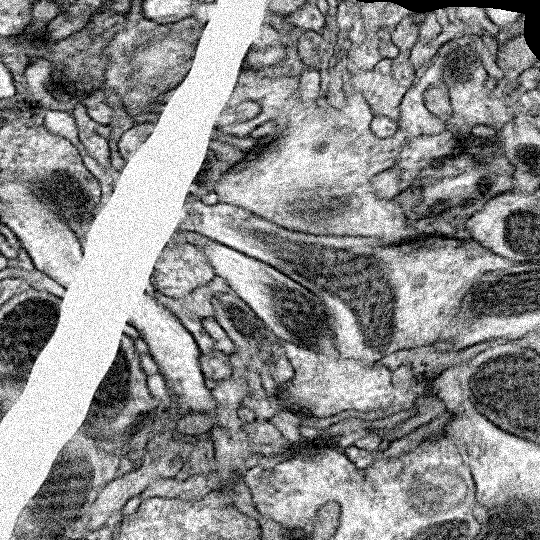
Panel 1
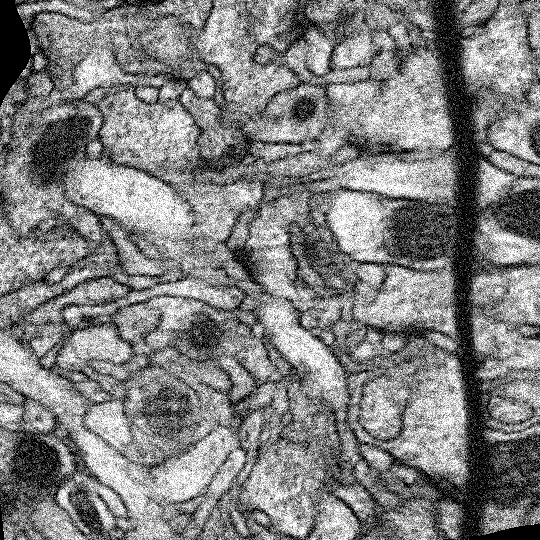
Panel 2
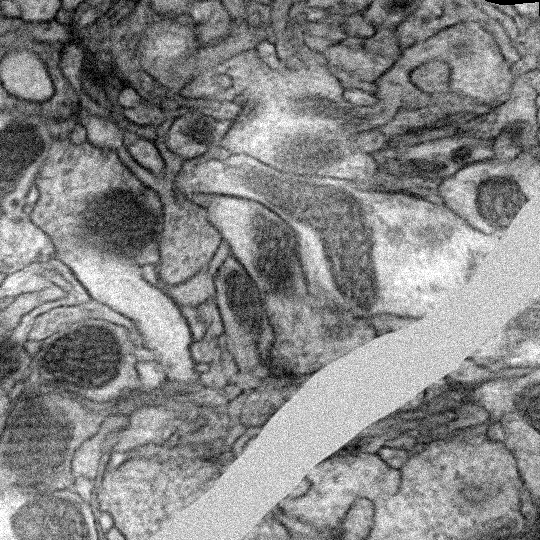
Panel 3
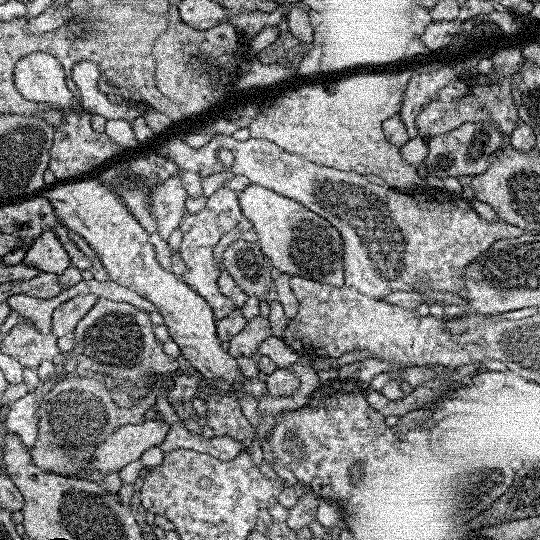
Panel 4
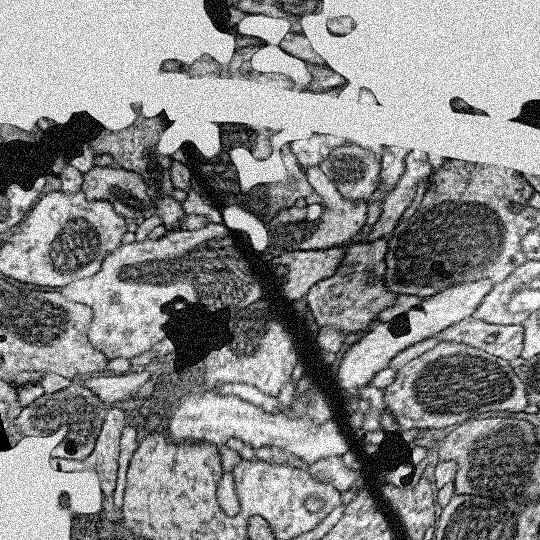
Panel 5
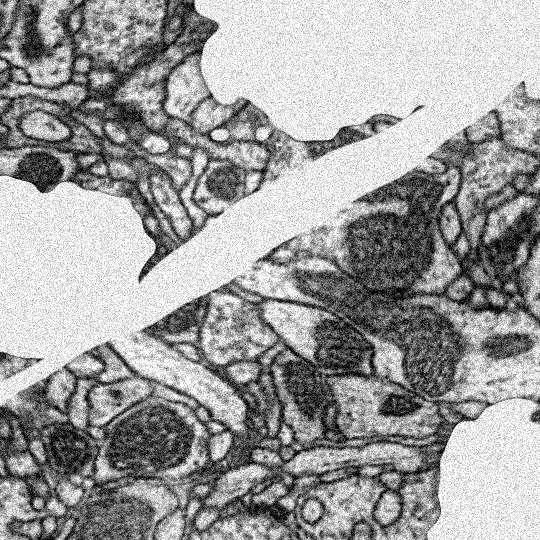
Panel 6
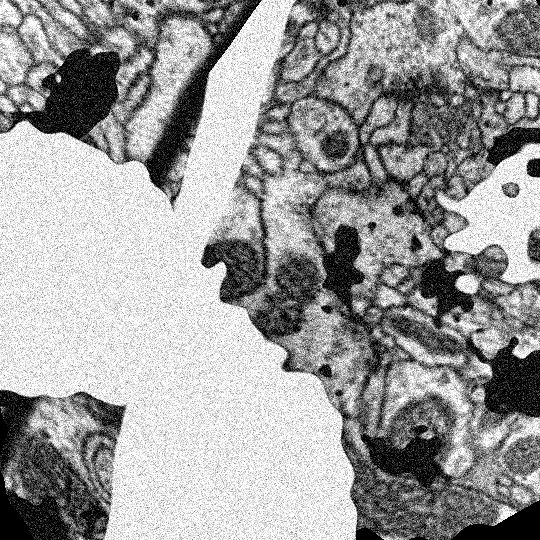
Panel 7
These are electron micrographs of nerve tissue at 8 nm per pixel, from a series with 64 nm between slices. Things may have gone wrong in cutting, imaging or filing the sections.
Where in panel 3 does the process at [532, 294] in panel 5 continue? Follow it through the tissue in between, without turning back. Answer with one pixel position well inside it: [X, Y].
[52, 294]

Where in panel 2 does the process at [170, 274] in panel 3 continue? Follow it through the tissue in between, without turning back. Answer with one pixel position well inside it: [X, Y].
[270, 261]

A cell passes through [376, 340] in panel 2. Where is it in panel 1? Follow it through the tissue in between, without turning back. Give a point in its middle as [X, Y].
[266, 440]

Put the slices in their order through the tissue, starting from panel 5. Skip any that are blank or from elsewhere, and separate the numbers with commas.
5, 6, 3, 1, 4, 7, 2

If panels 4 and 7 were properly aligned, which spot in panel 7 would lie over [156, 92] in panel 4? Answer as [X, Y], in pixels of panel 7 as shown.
[349, 22]

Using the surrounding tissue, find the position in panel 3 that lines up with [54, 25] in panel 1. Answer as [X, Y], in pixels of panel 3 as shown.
[82, 10]

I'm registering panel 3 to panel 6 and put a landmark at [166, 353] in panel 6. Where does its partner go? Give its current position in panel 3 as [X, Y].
[126, 278]

